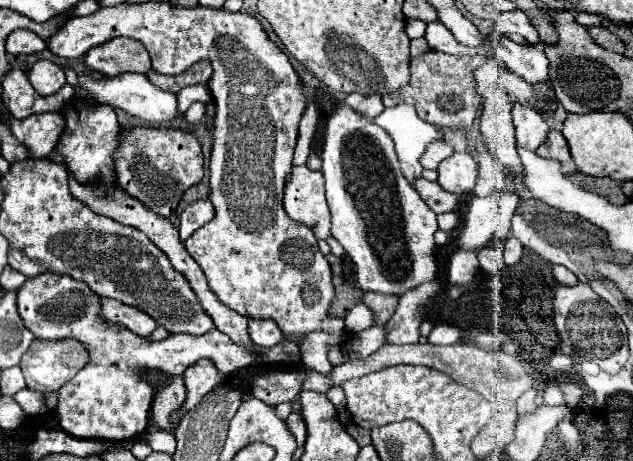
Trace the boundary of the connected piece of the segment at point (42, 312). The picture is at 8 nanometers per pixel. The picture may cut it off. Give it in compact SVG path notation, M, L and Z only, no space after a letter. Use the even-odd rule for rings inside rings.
M42 273L38 277L28 279L18 289L18 313L24 319L24 325L34 333L36 339L78 339L88 347L88 363L78 371L74 379L70 379L66 385L58 391L58 419L66 433L80 437L80 439L108 439L116 443L132 441L140 437L148 429L150 421L150 407L154 399L154 387L150 383L144 383L144 375L150 371L164 371L164 373L184 373L190 365L194 365L198 359L214 359L220 373L230 375L242 367L248 367L254 363L254 355L246 349L238 347L228 339L228 335L212 329L200 337L192 335L170 335L162 341L152 341L148 337L138 337L132 331L124 327L116 327L112 323L104 323L100 319L100 297L84 283L76 281L70 275L60 273Z

